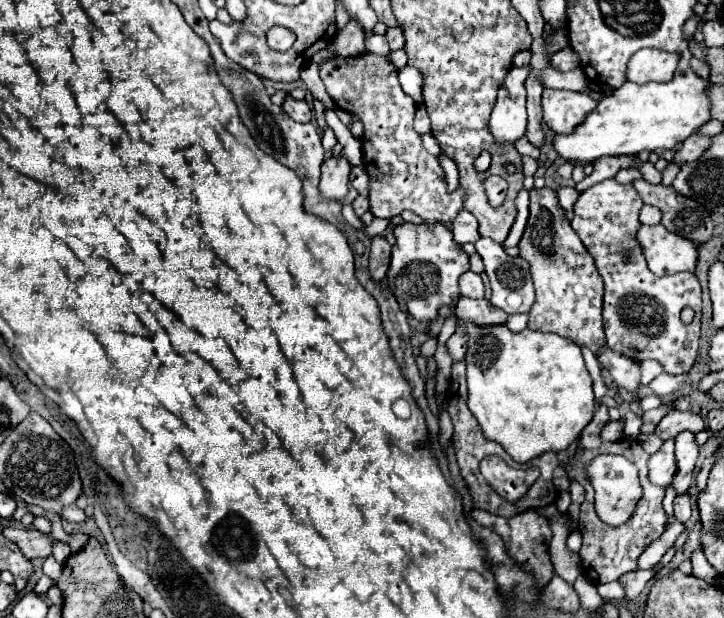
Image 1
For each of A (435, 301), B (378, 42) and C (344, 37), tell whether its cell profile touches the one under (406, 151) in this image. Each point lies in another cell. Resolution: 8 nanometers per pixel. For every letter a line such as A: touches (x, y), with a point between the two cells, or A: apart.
A: touches (434, 222)
B: touches (377, 54)
C: touches (352, 56)

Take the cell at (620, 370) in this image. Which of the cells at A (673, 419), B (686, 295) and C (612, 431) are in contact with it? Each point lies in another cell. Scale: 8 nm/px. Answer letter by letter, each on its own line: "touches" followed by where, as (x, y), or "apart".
A: apart
B: touches (623, 354)
C: apart

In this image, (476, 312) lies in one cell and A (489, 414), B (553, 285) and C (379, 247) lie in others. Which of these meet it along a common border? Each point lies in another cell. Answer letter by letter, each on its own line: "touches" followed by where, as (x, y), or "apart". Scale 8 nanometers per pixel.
A: touches (484, 325)
B: apart
C: apart

